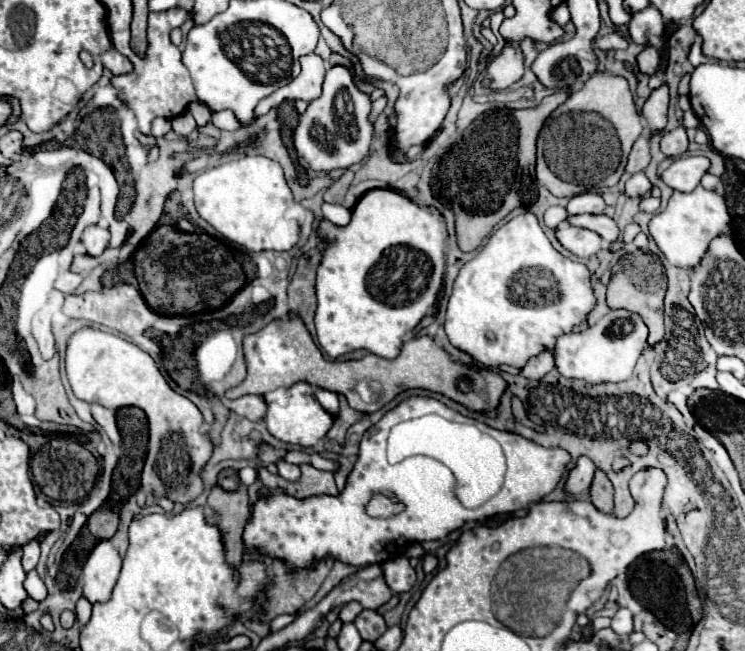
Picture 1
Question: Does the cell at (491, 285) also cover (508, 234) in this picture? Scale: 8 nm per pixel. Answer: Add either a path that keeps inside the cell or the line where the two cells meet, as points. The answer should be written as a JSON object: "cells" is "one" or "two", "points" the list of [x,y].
{"cells":"one","points":[[502,261]]}

